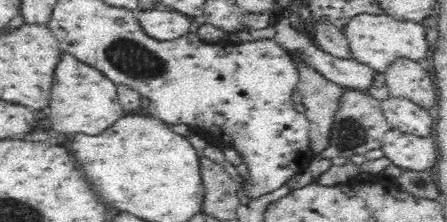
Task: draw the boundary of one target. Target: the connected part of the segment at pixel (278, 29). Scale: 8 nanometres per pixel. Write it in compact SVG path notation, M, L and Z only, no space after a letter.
M284 16L275 24L275 35L273 38L277 43L283 45L295 58L301 60L319 74L322 74L327 80L338 84L341 87L365 90L370 85L373 75L377 72L371 70L366 64L357 62L352 58L338 58L325 50L322 50L316 41L307 35L306 31L298 30L291 24L289 19Z

